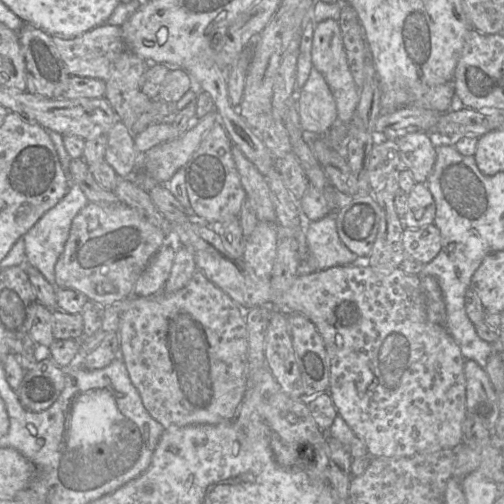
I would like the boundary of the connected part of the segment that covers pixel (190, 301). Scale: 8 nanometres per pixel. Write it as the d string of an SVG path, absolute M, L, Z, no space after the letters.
M198 269L187 285L174 293L166 293L161 290L149 296L131 295L114 304L120 305L119 357L124 361L131 382L138 390L145 409L153 419L165 429L196 424L215 425L235 419L247 388L248 336L243 308L239 307L225 292L210 282Z

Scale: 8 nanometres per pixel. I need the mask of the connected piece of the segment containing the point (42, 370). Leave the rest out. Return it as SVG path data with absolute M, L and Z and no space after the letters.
M48 357L24 373L16 393L23 408L42 412L57 400L64 385L62 368Z

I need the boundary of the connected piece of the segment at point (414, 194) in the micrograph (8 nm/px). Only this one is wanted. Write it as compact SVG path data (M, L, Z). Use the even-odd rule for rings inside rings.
M415 183L408 194L407 205L407 212L403 217L406 228L417 229L434 222L436 205L426 183Z

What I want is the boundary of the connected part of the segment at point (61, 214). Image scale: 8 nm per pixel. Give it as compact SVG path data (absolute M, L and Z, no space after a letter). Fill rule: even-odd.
M71 183L66 195L23 236L26 262L37 268L45 279L55 286L55 265L62 254L69 237L70 228L76 215L88 204L89 200L76 183Z

